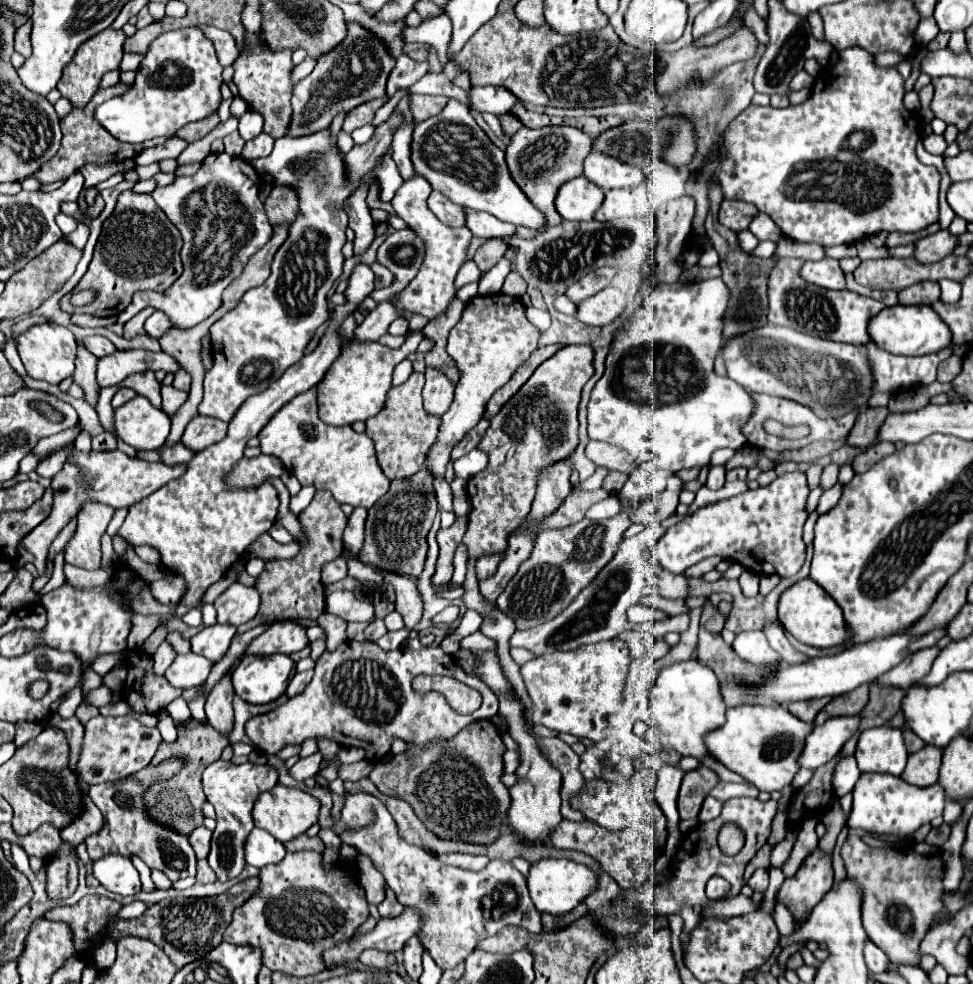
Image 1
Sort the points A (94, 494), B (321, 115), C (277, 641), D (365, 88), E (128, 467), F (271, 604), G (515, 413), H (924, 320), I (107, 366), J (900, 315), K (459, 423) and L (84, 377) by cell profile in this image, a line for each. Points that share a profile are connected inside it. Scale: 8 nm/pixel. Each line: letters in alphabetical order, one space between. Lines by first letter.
A E
B D
C
F
G
H J
I
K
L

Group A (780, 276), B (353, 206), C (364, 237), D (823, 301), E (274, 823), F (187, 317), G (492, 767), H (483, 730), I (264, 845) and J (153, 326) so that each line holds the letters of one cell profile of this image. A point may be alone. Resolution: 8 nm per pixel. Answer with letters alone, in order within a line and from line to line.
A D
B C
E
F
G H
I
J

